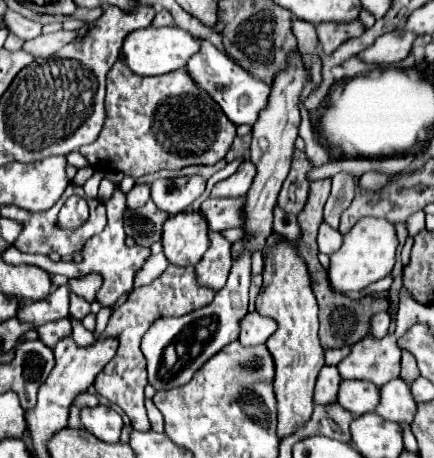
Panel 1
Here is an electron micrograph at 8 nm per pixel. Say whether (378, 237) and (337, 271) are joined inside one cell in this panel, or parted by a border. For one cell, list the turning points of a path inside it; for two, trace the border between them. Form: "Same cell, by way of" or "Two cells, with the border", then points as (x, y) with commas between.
Same cell, by way of (362, 260)

